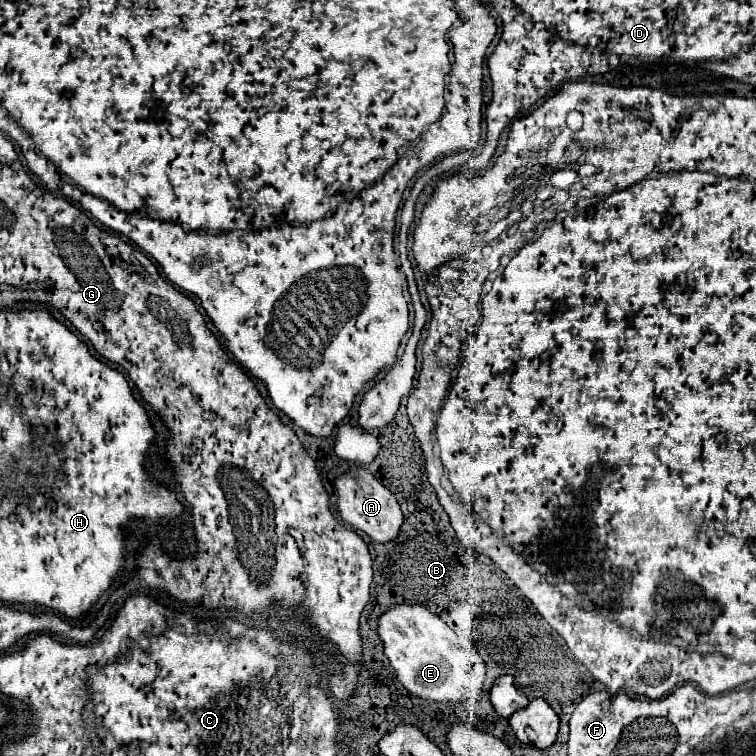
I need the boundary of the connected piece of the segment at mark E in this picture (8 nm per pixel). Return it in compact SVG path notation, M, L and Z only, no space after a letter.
M394 604L378 616L378 634L390 666L408 692L438 702L470 700L470 704L476 704L484 684L484 662L478 654L474 654L472 662L460 650L454 630L438 614L422 604Z

